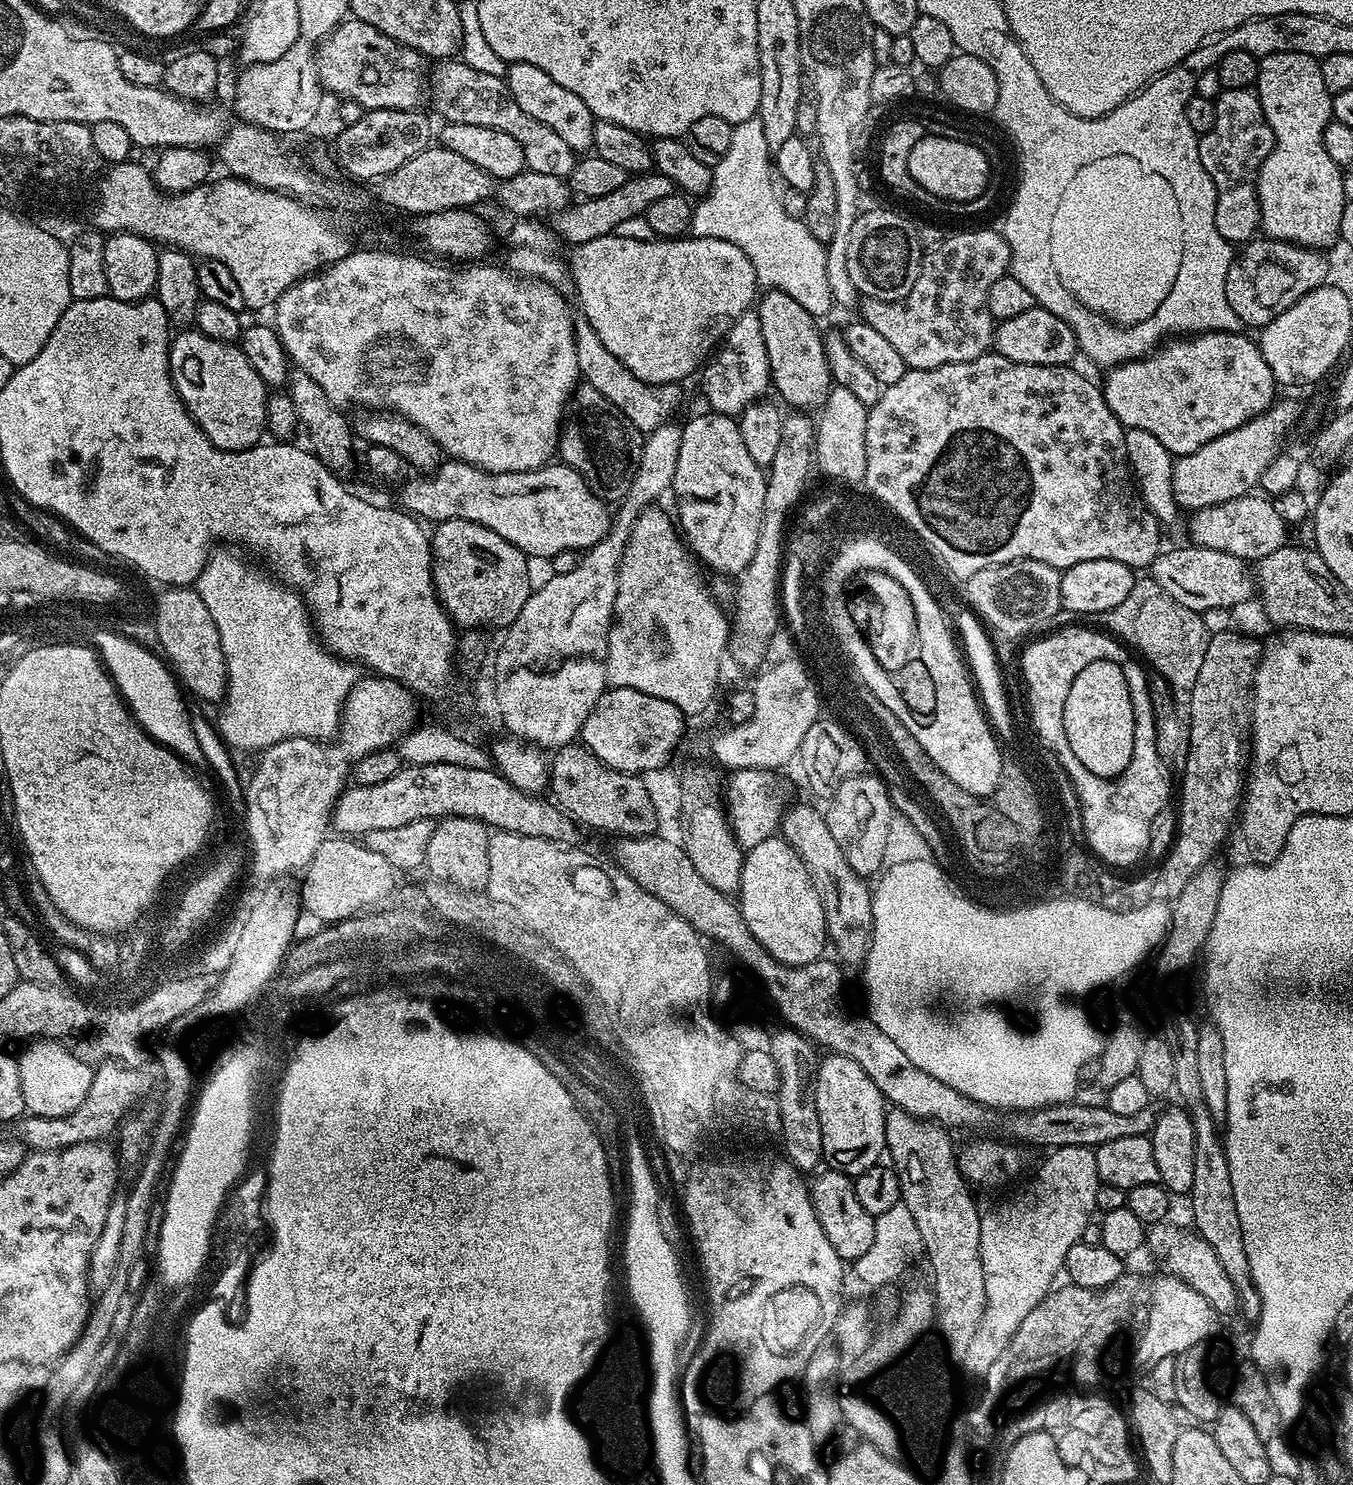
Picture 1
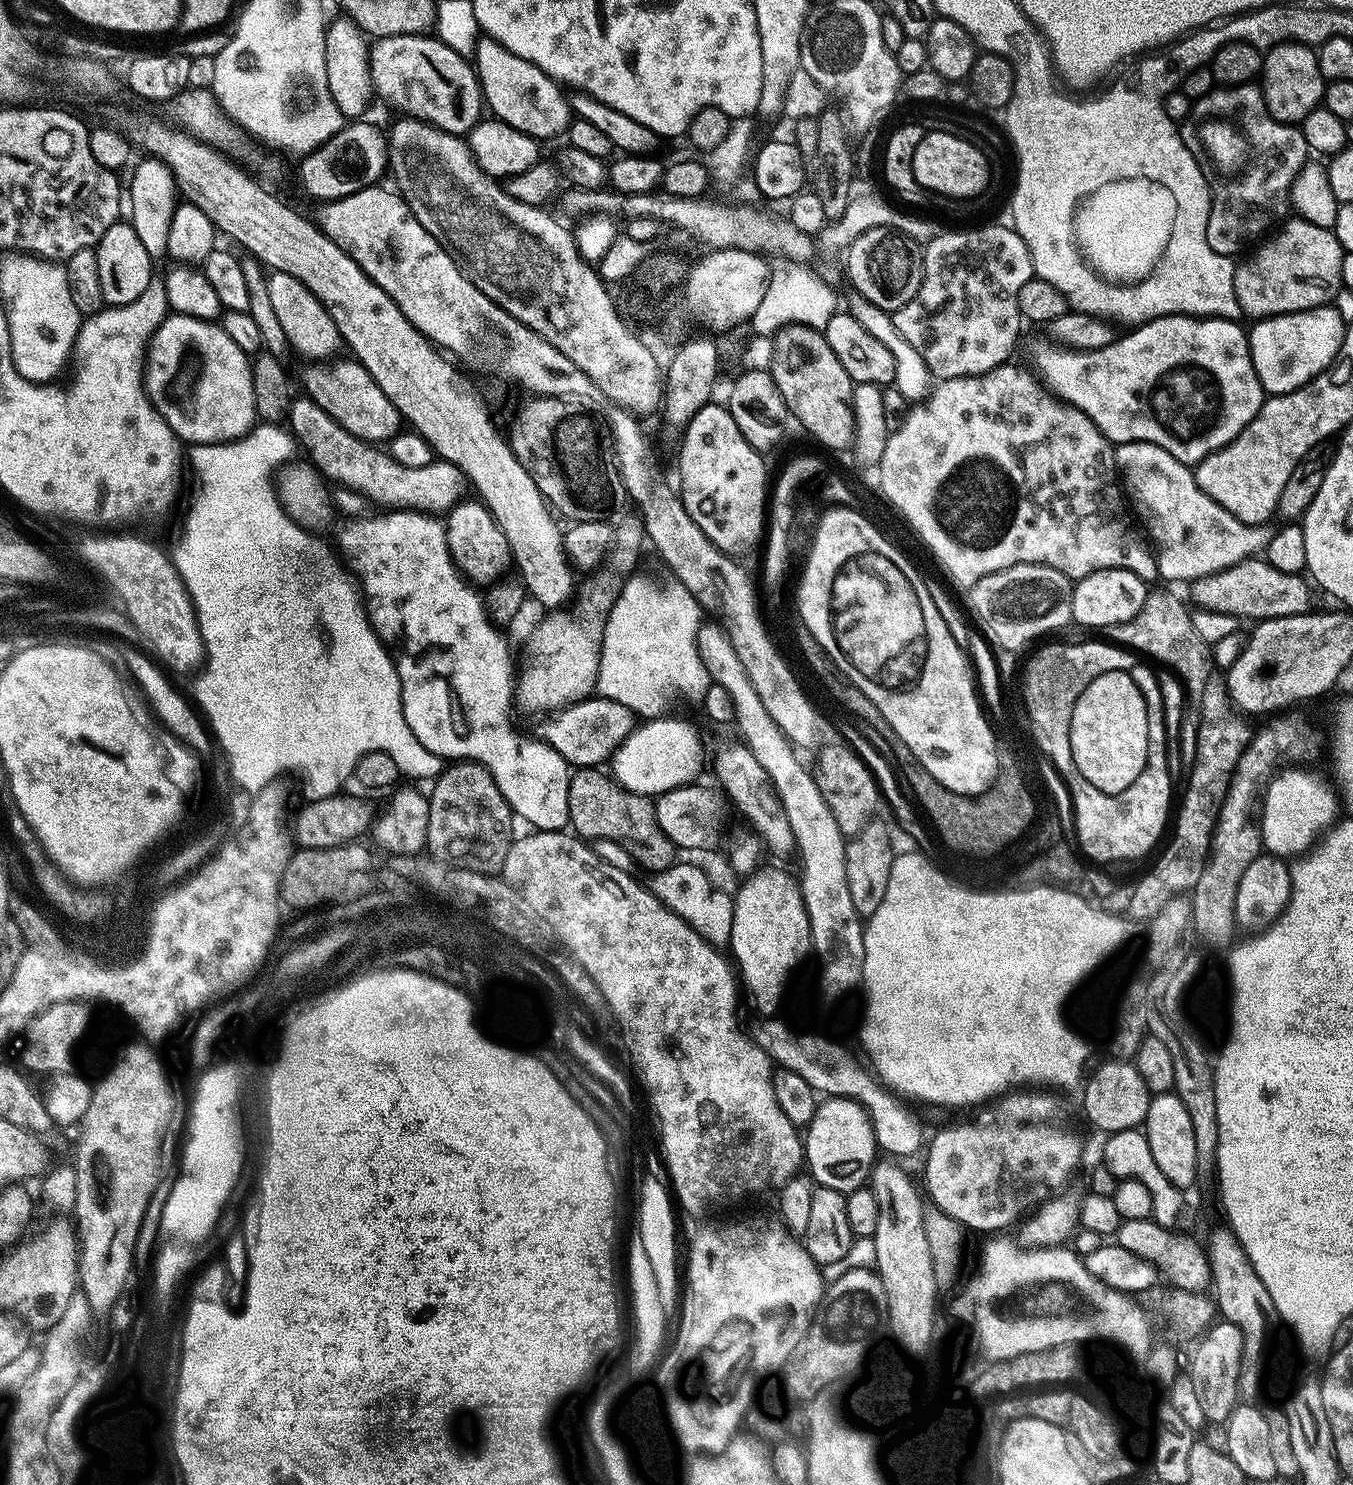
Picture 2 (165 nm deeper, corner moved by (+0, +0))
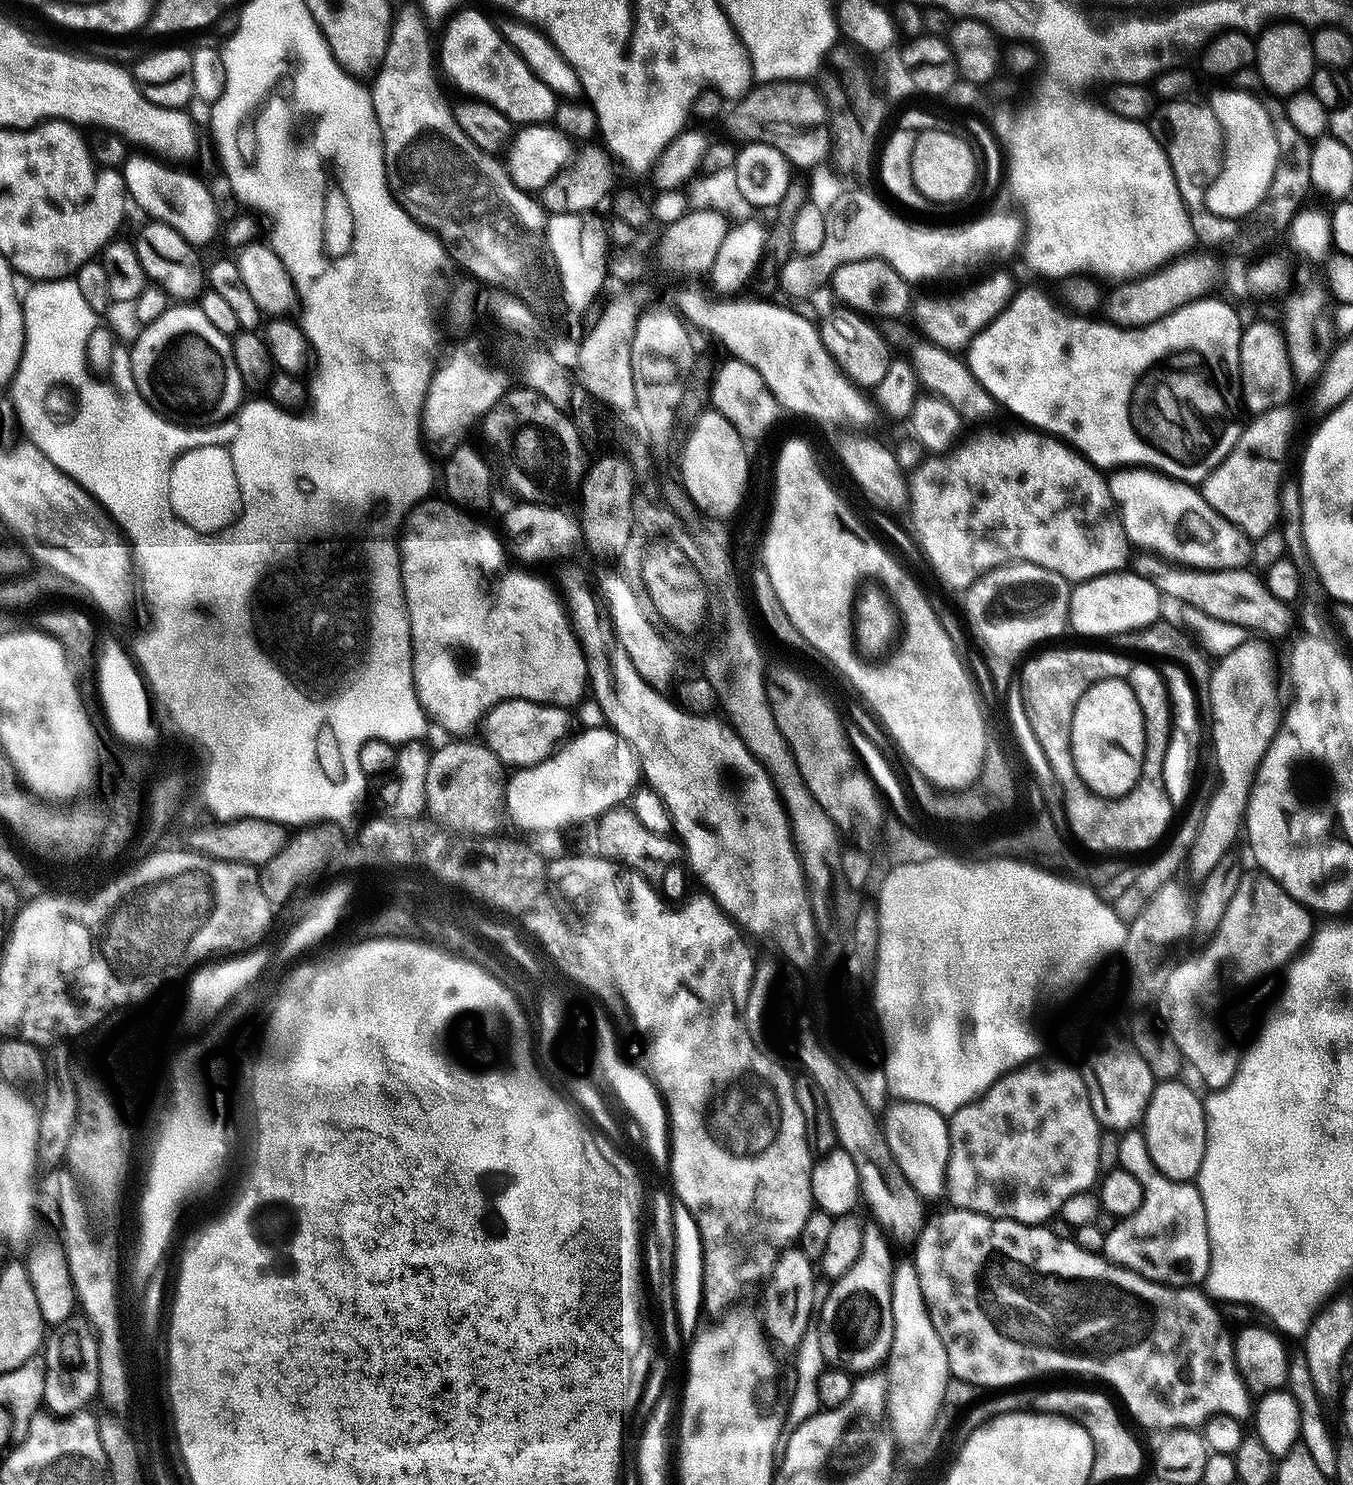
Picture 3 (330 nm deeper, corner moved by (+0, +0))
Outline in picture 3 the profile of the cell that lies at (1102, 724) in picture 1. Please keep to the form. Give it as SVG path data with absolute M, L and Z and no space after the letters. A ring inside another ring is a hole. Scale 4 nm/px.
M1127 679L1100 680L1082 694L1076 708L1070 714L1072 720L1072 757L1076 773L1086 782L1090 791L1098 797L1115 798L1125 796L1140 780L1140 771L1144 761L1144 723L1142 710L1138 706L1138 698L1134 698L1134 690L1129 686Z

